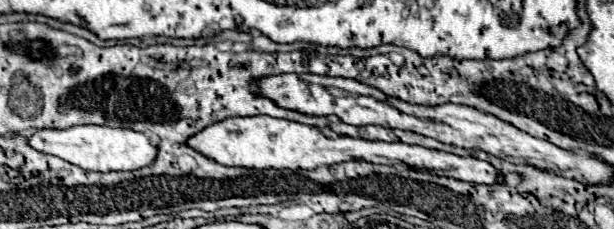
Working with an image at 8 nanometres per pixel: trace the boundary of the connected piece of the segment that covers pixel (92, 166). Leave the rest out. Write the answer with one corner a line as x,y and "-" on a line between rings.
81,125
71,129
39,129
29,137
31,147
41,153
57,155
81,169
89,171
135,171
151,165
157,159
157,145
141,131
125,127
105,127
105,125

